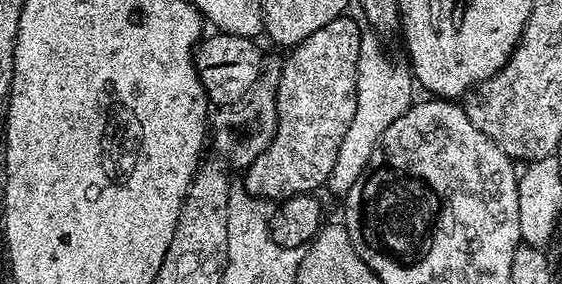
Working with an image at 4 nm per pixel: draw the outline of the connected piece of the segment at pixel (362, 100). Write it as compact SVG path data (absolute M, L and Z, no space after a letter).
M363 29L360 40L360 60L358 61L358 79L356 80L356 116L352 116L352 125L344 132L344 140L340 144L340 156L336 156L336 164L332 167L332 176L328 190L338 196L344 196L360 180L370 157L384 132L388 132L391 124L396 124L400 116L410 109L415 101L416 83L409 65L393 62L382 47L383 39L373 30Z

